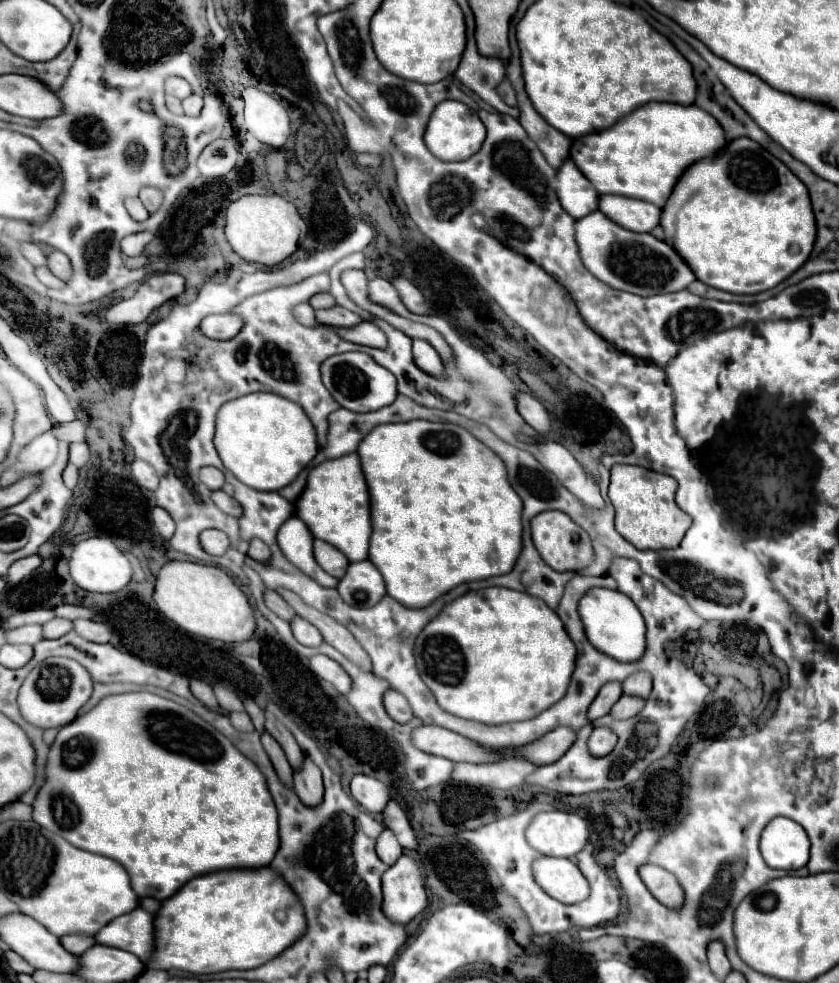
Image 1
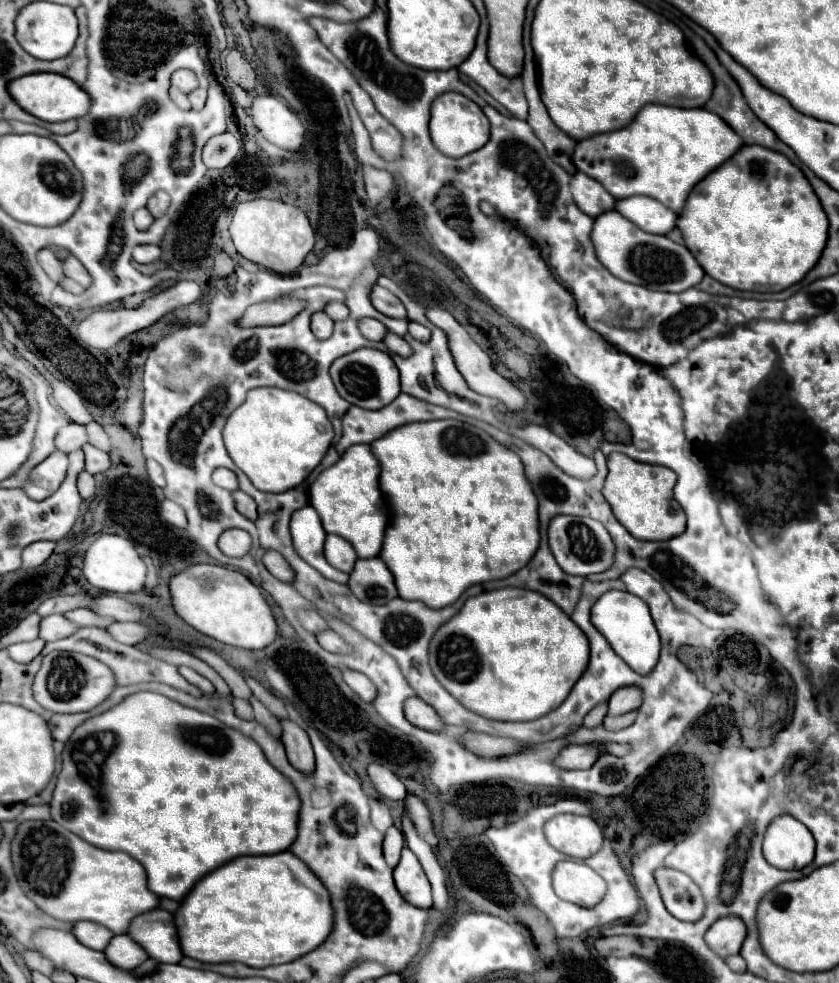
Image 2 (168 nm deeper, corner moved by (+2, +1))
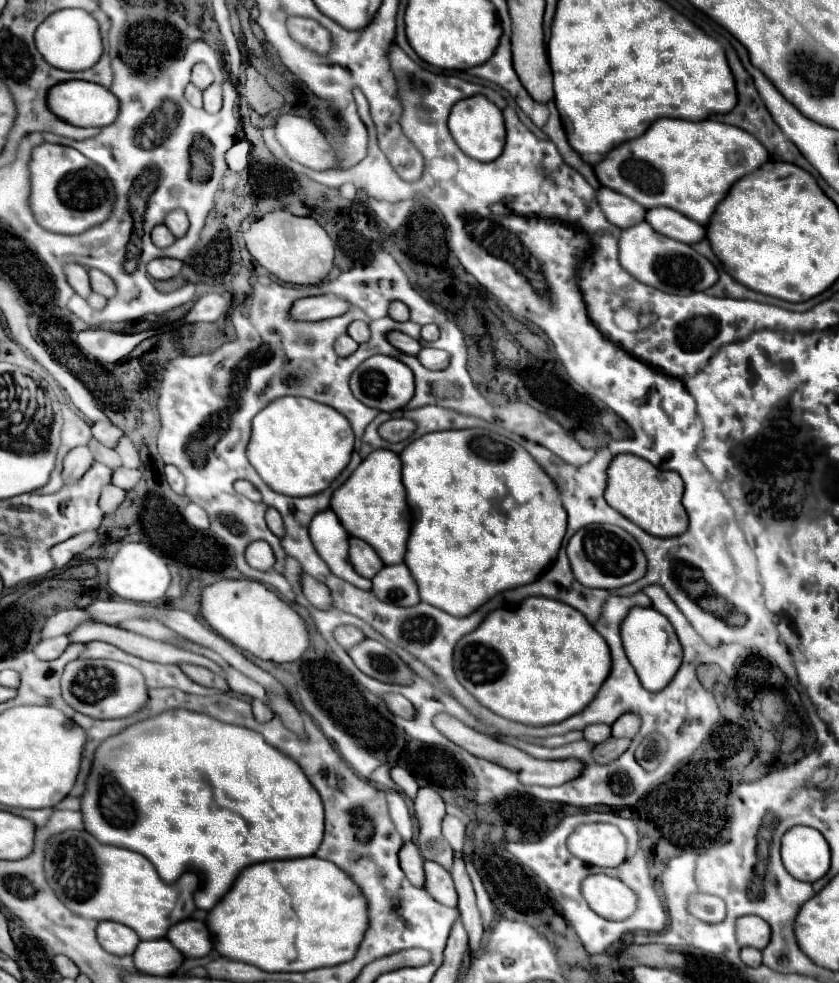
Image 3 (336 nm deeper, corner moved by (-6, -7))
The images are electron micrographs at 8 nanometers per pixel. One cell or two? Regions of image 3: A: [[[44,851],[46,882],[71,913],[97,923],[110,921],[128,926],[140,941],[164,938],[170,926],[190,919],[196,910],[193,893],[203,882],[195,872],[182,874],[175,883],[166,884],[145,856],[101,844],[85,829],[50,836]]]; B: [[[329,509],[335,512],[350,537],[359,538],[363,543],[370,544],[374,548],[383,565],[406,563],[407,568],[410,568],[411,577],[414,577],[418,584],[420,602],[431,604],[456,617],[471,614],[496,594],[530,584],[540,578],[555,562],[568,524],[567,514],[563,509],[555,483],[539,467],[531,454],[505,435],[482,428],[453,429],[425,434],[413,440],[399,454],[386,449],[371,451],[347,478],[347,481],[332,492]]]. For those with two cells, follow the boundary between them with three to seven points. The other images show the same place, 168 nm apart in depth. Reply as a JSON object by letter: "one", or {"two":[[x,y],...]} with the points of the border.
{"A":"one","B":{"two":[[398,454],[405,501],[411,515],[409,534],[406,539],[403,555],[404,562]]}}

